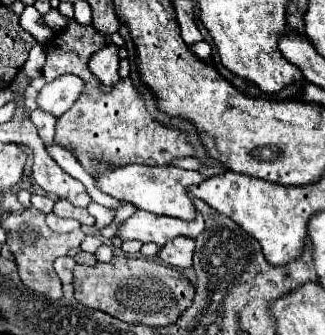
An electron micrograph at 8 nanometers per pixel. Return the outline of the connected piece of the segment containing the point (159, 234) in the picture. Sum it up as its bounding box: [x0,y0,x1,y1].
[115,210,205,246]

